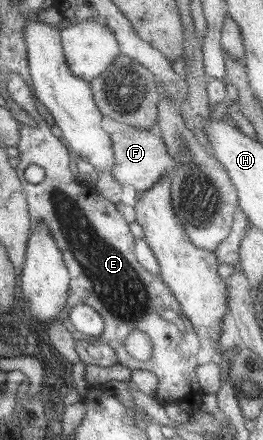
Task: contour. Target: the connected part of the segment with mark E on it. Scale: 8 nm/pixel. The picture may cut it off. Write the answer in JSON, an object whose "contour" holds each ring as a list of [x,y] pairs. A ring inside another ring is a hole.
{"contour":[[[35,106],[33,117],[36,119],[33,127],[21,123],[22,136],[17,147],[20,163],[16,168],[28,195],[33,228],[41,224],[51,228],[51,234],[61,249],[64,265],[68,269],[68,299],[60,315],[61,323],[73,331],[69,312],[77,305],[89,305],[104,321],[99,339],[111,346],[118,363],[127,369],[135,366],[153,373],[158,381],[155,397],[158,403],[163,407],[176,405],[185,413],[193,415],[199,410],[204,395],[195,375],[198,365],[196,355],[199,351],[196,331],[185,316],[182,316],[180,324],[175,324],[157,315],[159,308],[172,309],[182,315],[181,307],[158,274],[145,271],[136,261],[133,254],[135,239],[129,231],[128,223],[115,208],[115,203],[99,195],[93,185],[75,181],[67,165],[69,161],[61,161],[61,149],[67,153],[67,159],[70,158],[67,146],[61,143],[60,137],[53,135],[51,126]],[[29,165],[39,165],[44,169],[45,178],[41,182],[33,184],[25,179],[25,169]],[[133,330],[142,331],[151,340],[153,352],[147,362],[135,363],[125,351],[125,338]]]}

